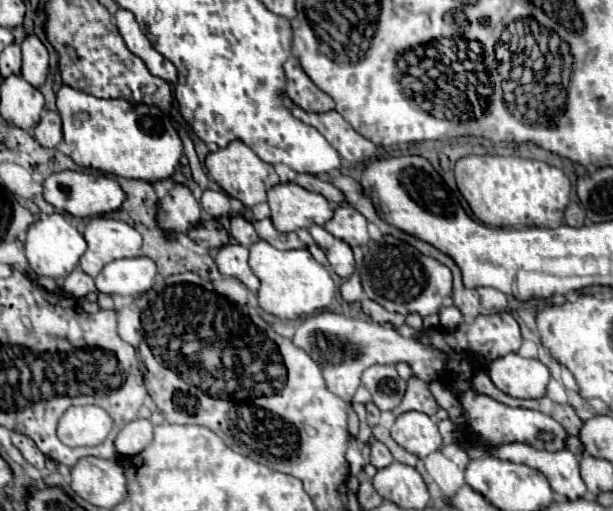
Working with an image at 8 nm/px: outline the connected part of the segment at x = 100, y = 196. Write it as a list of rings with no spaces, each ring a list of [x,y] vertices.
[[[60,171],[60,173],[52,173],[44,181],[44,199],[56,209],[68,211],[74,217],[92,217],[120,209],[122,203],[126,201],[126,193],[118,185],[118,181],[114,181],[108,175],[86,173],[86,171]]]

